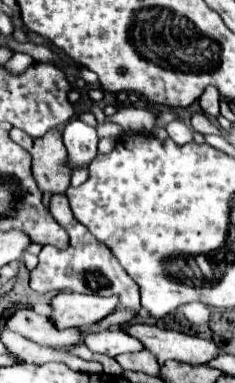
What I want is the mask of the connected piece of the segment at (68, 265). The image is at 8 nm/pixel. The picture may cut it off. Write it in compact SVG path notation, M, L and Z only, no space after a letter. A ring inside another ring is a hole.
M53 194L51 202L49 202L49 210L53 214L53 218L69 232L71 242L65 250L59 250L55 246L43 246L41 254L39 254L39 264L35 266L35 270L31 270L31 280L29 286L39 292L81 292L81 294L99 294L99 296L111 296L117 294L121 300L121 306L129 306L139 310L139 286L135 284L135 280L119 266L119 262L113 258L113 254L109 252L109 248L105 244L101 244L91 232L87 232L83 228L81 222L75 220L67 196L65 194Z

